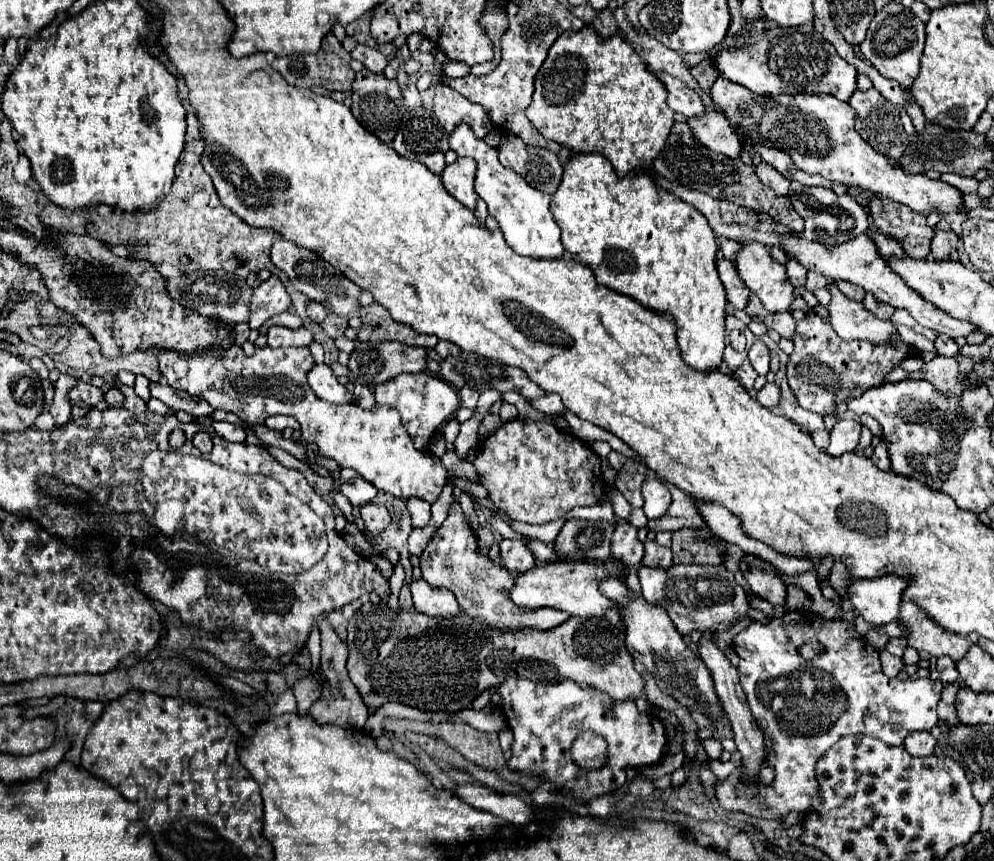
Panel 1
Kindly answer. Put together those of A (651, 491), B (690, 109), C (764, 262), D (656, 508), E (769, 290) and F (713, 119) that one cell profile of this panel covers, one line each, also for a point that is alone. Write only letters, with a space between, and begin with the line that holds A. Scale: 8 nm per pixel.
A D
B
C E
F

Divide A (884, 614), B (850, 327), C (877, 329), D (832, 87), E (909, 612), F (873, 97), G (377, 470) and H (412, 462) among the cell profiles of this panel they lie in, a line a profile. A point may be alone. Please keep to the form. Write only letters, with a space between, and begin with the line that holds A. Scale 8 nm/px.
A
B C
D
E
F
G H

